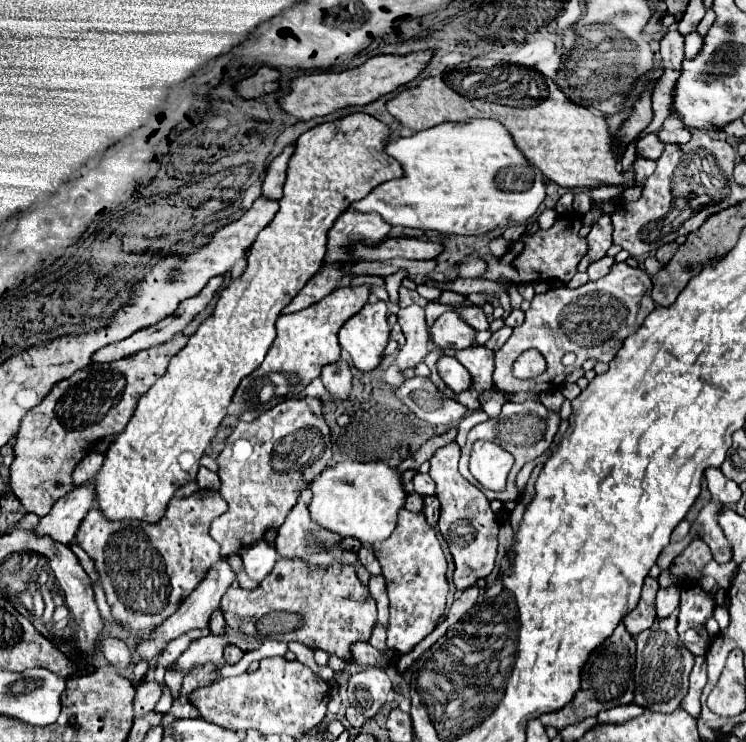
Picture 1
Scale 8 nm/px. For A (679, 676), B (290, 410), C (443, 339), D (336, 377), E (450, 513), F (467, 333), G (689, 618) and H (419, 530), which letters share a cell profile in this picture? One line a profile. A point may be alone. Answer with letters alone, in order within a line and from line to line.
A
B
C F
D
E
G
H

